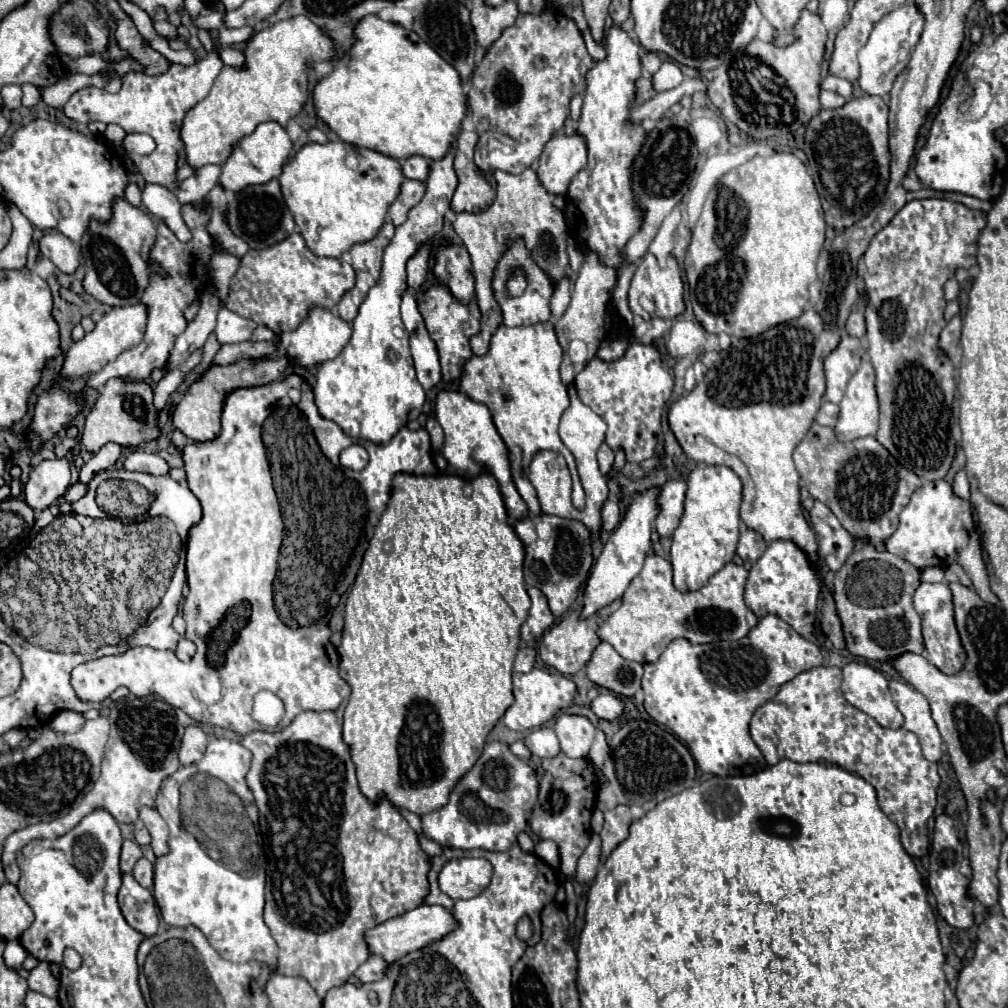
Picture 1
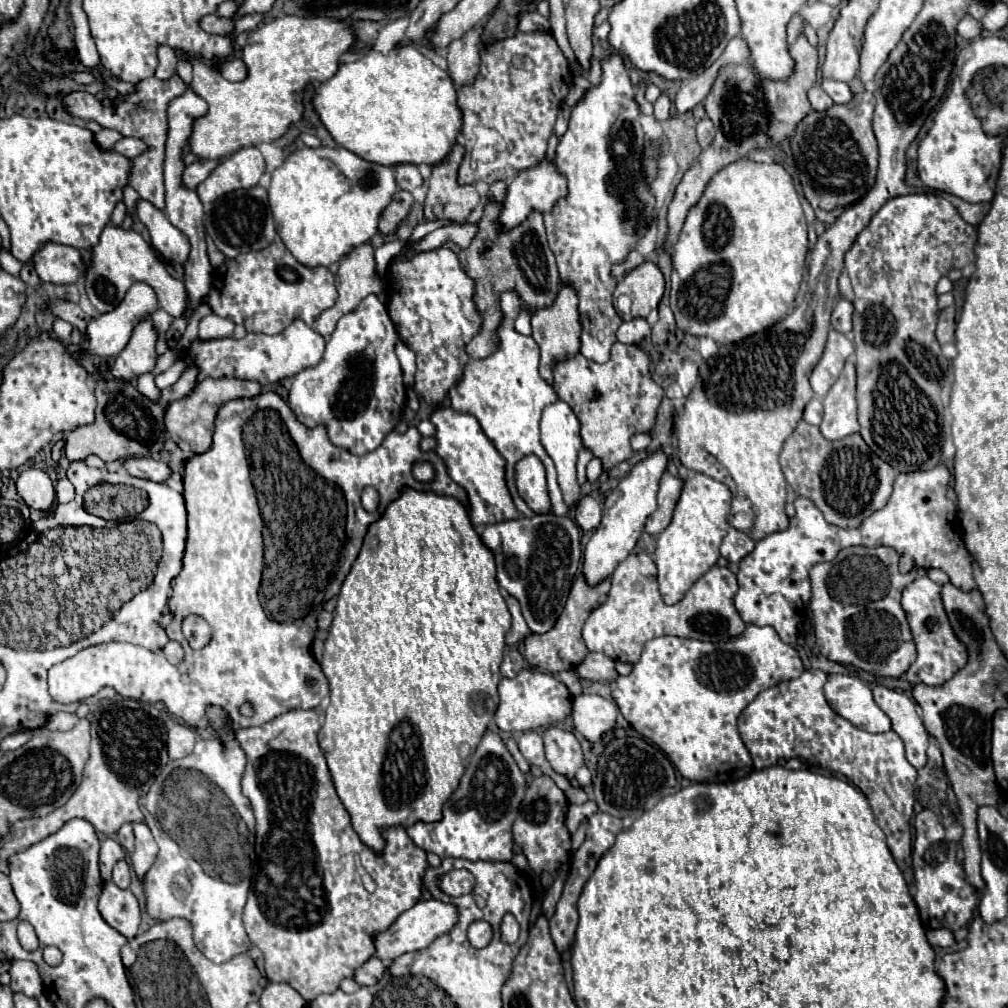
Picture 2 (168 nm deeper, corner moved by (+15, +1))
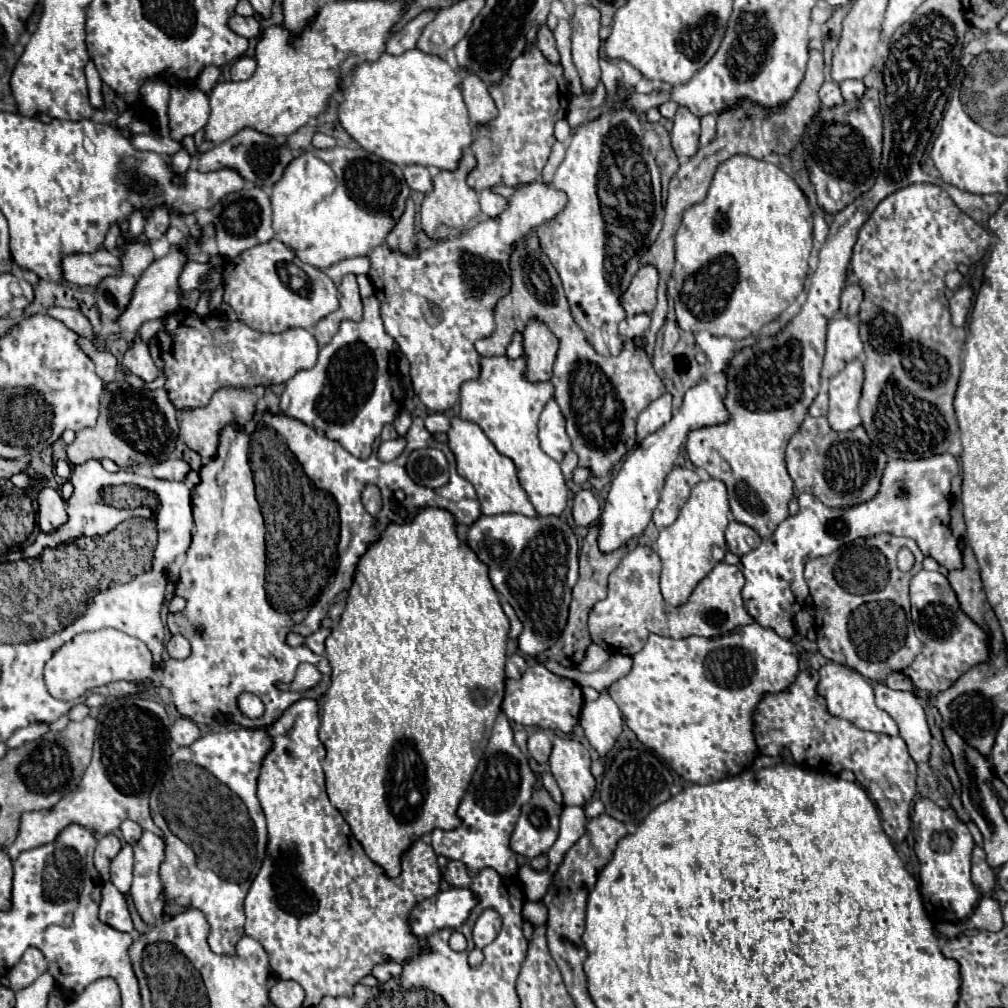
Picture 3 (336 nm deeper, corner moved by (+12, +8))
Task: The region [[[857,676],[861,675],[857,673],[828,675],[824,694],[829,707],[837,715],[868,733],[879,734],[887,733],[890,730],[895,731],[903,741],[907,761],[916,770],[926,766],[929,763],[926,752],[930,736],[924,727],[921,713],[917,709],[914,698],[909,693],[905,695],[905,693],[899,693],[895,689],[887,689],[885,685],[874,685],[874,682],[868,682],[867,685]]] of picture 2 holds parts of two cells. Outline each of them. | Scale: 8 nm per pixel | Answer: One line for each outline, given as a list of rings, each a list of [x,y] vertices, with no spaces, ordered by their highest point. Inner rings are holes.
[[[857,673],[828,675],[824,694],[829,707],[843,719],[868,733],[887,733],[891,720],[873,700],[871,683],[863,683]]]
[[[874,682],[871,688],[875,704],[889,717],[892,731],[903,741],[907,761],[920,770],[929,763],[926,752],[930,736],[914,698]]]

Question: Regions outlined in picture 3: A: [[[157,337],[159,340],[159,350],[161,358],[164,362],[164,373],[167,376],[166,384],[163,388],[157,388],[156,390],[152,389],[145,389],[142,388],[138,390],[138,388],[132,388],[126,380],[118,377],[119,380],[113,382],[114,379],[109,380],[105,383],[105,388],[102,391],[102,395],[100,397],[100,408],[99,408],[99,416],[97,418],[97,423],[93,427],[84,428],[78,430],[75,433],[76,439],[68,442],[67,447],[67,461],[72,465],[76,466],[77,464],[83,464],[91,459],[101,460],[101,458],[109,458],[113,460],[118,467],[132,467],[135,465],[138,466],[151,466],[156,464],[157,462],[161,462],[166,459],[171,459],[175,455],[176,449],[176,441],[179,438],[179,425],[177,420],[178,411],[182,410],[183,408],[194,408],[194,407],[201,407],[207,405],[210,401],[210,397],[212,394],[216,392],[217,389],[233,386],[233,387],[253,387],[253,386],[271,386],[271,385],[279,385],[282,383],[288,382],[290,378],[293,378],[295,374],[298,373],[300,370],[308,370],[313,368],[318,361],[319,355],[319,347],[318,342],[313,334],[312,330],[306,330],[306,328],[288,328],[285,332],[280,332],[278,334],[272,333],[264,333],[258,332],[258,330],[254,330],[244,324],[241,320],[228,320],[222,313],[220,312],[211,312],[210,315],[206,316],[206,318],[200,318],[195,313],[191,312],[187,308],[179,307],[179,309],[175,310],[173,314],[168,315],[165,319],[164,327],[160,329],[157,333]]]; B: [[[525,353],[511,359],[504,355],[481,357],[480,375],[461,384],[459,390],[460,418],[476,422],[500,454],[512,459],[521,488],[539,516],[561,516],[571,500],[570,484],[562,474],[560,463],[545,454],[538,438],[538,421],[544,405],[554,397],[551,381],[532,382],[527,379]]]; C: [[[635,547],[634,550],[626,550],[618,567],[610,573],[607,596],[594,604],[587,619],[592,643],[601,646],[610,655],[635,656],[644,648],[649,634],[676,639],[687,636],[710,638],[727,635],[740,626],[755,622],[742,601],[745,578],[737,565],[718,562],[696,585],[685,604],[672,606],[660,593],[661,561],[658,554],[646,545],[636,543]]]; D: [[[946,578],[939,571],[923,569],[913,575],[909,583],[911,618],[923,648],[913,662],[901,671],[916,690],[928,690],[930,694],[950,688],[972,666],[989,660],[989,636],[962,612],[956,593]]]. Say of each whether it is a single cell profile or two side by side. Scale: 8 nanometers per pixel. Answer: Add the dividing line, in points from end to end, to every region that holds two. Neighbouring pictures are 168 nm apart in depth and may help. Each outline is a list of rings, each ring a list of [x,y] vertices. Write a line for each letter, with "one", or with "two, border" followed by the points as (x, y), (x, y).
A: two, border (163, 388), (167, 391), (177, 412)
B: one
C: one
D: one

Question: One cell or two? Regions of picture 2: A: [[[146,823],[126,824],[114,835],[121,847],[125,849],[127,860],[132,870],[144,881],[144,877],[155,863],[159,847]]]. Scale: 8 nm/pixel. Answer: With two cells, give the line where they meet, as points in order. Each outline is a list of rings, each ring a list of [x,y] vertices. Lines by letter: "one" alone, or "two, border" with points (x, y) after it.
A: two, border (132, 824), (133, 849), (127, 855)

